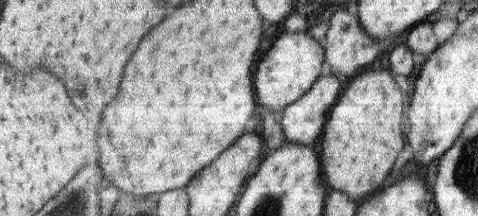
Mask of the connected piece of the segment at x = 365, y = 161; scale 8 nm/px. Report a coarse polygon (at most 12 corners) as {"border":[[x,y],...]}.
{"border":[[393,69],[355,78],[322,143],[329,183],[363,199],[405,149]]}

